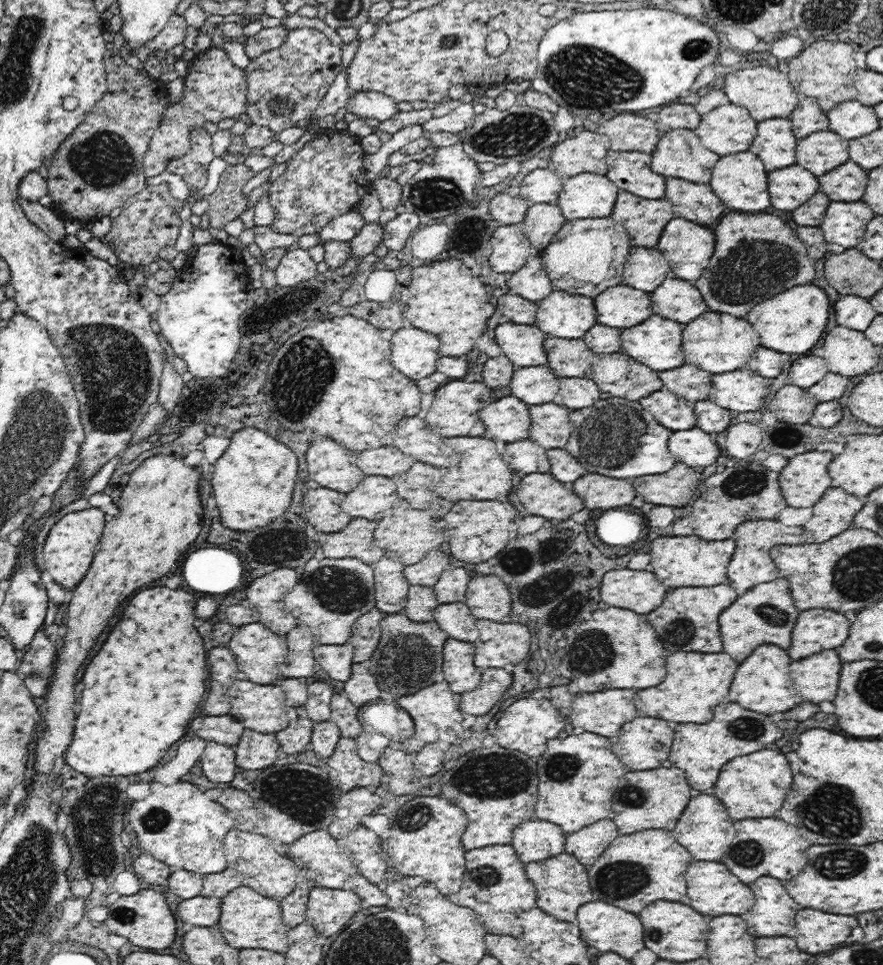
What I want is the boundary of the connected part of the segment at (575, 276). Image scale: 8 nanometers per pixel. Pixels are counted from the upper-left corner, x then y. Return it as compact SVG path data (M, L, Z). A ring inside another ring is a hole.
M611 217L576 219L564 223L540 256L554 289L594 299L607 288L624 284L622 266L631 247L628 231Z

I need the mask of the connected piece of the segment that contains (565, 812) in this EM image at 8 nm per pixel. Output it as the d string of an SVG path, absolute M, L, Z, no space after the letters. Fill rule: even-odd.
M584 732L550 739L546 748L546 754L538 758L540 776L535 817L557 824L566 835L604 818L612 819L612 796L627 771L624 772L624 764L614 756L610 740Z

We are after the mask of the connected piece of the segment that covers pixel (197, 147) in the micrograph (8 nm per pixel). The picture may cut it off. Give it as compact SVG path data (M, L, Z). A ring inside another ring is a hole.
M202 127L190 128L190 150L181 157L166 163L166 172L179 174L192 193L206 186L208 165L215 157L211 134Z

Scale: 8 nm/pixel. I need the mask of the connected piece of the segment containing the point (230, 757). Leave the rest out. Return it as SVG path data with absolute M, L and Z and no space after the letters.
M207 742L199 761L208 780L226 783L235 779L239 769L234 764L234 750L226 744Z

